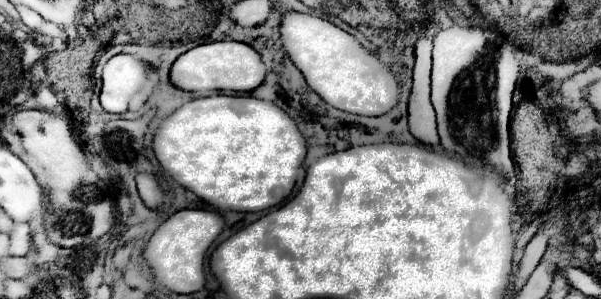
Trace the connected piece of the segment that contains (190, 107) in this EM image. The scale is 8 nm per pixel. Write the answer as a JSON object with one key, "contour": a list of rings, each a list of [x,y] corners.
{"contour":[[[217,95],[189,101],[163,119],[153,139],[153,151],[165,173],[217,211],[247,213],[281,205],[291,195],[297,183],[297,171],[307,155],[307,141],[297,123],[275,103],[247,95]]]}

